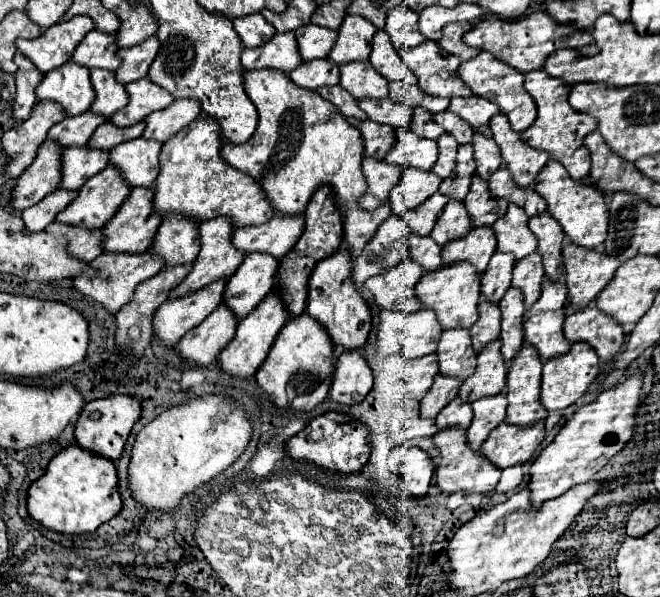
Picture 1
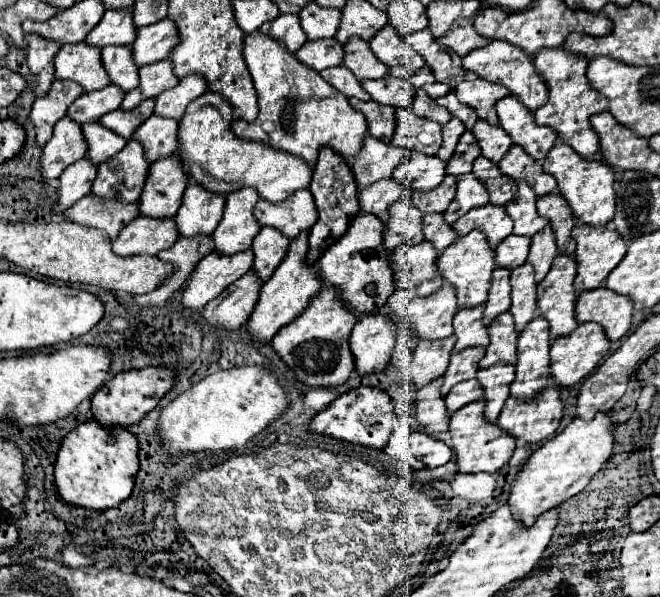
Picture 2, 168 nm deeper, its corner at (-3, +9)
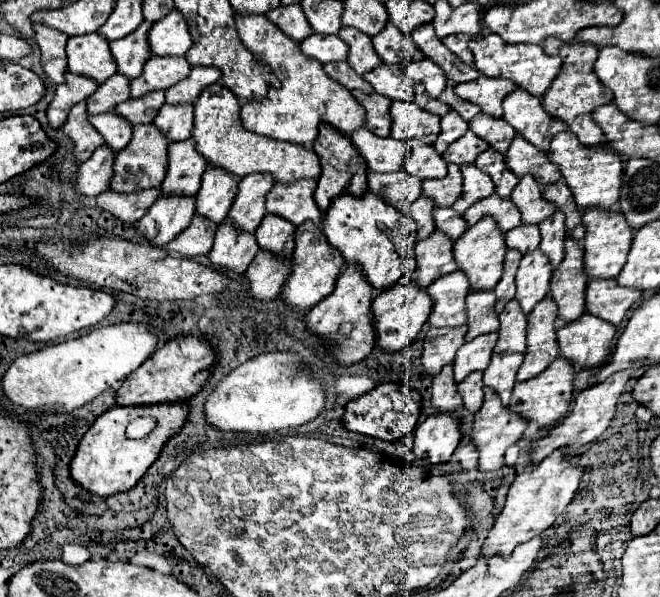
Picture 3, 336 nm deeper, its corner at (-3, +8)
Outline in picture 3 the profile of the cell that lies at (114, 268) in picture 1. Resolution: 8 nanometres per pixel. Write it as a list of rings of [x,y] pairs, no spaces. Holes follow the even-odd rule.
[[[159,196],[149,212],[135,224],[139,232],[157,246],[171,242],[183,228],[189,226],[195,214],[195,196]]]

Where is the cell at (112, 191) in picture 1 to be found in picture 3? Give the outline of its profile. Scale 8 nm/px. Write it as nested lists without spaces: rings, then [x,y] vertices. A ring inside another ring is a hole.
[[[153,124],[133,126],[131,142],[121,152],[117,152],[111,190],[135,192],[137,188],[161,186],[161,182],[167,174],[167,146],[169,146],[169,142],[167,142],[167,138],[163,138],[163,134],[159,134],[157,126],[153,126]]]

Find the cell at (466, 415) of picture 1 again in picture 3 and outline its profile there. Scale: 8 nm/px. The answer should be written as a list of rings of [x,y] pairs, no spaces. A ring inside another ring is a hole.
[[[471,372],[463,382],[459,382],[459,394],[467,410],[477,412],[483,406],[483,372]]]

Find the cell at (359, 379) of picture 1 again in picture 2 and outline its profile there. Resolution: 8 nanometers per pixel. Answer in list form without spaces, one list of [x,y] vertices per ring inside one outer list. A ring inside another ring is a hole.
[[[365,315],[357,321],[349,337],[355,371],[359,375],[383,371],[389,363],[397,327],[383,315]]]

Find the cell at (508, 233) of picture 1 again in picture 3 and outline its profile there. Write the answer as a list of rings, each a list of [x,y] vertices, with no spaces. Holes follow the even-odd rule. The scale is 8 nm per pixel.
[[[527,174],[519,180],[515,190],[511,192],[511,200],[519,206],[519,210],[523,214],[523,220],[521,220],[523,224],[539,224],[541,220],[549,218],[557,210],[555,204],[547,202],[541,196],[541,188],[531,178],[531,174]]]

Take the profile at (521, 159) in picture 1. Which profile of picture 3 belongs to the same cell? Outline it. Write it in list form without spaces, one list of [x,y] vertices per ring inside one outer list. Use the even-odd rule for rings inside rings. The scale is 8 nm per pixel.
[[[523,88],[513,90],[503,100],[503,120],[539,150],[547,150],[553,136],[567,130],[565,122],[545,112],[541,100],[527,94]]]

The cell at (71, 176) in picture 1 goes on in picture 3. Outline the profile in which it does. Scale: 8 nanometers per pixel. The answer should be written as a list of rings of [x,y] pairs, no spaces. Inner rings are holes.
[[[115,112],[89,116],[89,122],[97,128],[99,134],[103,134],[105,144],[111,146],[115,152],[123,150],[133,136],[133,126],[125,118],[119,118]]]

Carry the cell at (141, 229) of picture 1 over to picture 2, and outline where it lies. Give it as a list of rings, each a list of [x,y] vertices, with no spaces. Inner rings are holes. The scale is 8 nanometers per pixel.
[[[175,155],[151,163],[141,199],[137,203],[139,215],[153,219],[175,217],[185,187],[187,175]]]

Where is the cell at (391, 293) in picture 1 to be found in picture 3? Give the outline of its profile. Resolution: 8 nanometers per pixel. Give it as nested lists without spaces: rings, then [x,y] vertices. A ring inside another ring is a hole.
[[[435,230],[431,238],[417,242],[417,282],[421,288],[427,288],[437,278],[453,272],[457,268],[453,258],[453,240],[443,232]]]

